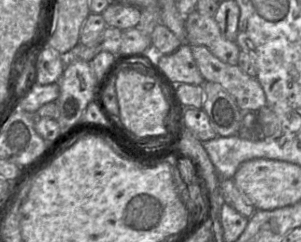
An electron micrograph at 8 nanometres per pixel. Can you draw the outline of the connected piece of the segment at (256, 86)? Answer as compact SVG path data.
M191 46L191 51L205 81L220 84L242 111L257 112L266 106L266 96L257 78L247 75L238 65L221 61L204 46Z

